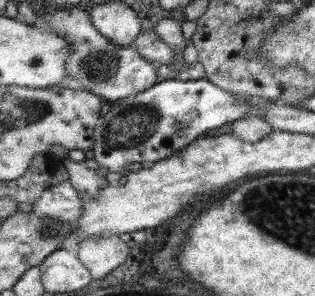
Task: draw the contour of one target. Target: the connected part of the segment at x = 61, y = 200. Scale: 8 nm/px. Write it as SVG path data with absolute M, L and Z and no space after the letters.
M63 181L47 187L31 211L55 222L74 222L81 214L80 198L69 181Z

